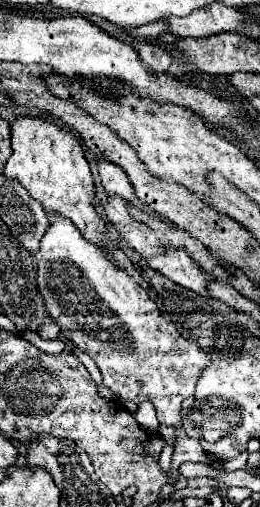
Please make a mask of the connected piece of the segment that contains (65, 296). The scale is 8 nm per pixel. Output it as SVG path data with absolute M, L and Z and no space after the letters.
M60 215L50 217L50 229L42 237L42 247L34 255L34 259L38 269L38 289L46 301L48 315L54 317L54 321L62 329L62 335L74 341L76 347L80 347L84 353L88 353L94 359L94 363L102 373L104 385L116 397L132 401L136 405L142 401L150 401L156 409L158 421L164 425L172 425L176 429L171 474L169 474L171 482L179 478L178 468L182 463L208 463L208 455L200 447L198 440L188 437L182 429L180 405L188 395L192 395L200 373L214 359L202 347L198 347L198 343L188 341L188 337L180 335L176 325L170 319L162 317L150 295L130 275L114 267L104 257L100 247L84 241L80 231L66 217Z

